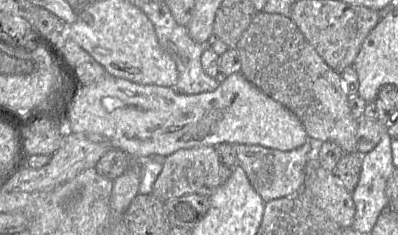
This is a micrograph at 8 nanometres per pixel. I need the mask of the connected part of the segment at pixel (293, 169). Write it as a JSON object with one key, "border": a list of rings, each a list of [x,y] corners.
{"border":[[[309,140],[302,146],[288,151],[249,144],[233,144],[233,147],[237,153],[238,165],[243,168],[250,184],[265,203],[273,199],[300,194],[310,169]]]}

